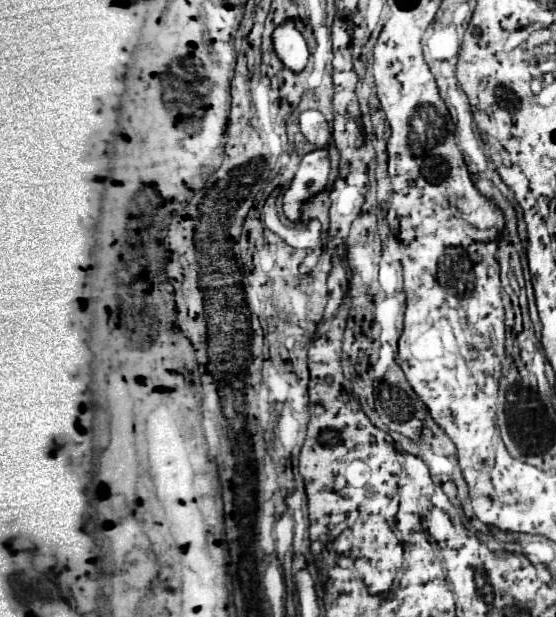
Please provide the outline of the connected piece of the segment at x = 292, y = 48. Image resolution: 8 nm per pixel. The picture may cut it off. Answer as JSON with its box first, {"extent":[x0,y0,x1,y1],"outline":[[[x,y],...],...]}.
{"extent":[272,20,308,72],"outline":[[[292,20],[278,26],[274,30],[272,40],[274,40],[274,50],[286,68],[290,68],[294,72],[304,70],[304,66],[308,62],[308,48]]]}

